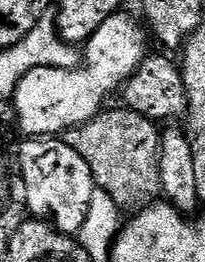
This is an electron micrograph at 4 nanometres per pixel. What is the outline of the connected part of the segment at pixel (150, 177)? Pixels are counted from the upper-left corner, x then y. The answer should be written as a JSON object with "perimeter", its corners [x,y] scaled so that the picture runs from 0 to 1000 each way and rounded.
{"perimeter":[[[502,416],[395,485],[346,485],[317,504],[312,527],[351,569],[371,569],[371,584],[390,584],[390,599],[429,615],[473,725],[517,729],[576,794],[688,798],[727,790],[790,744],[780,485],[683,427],[590,420]]]}

